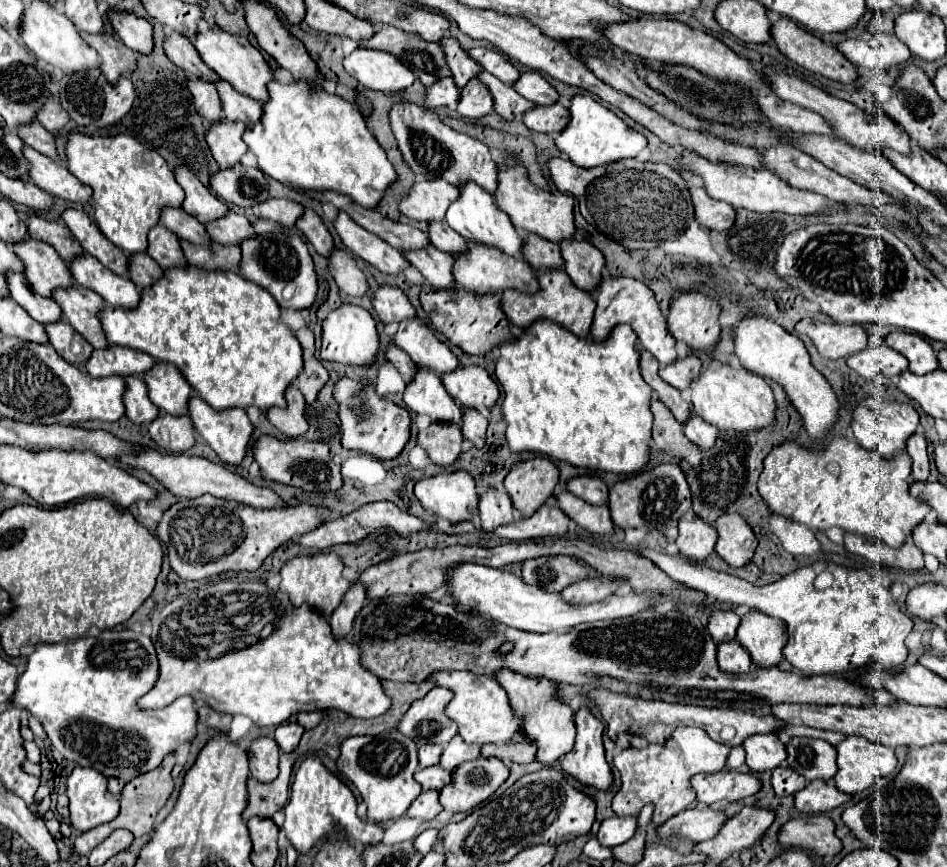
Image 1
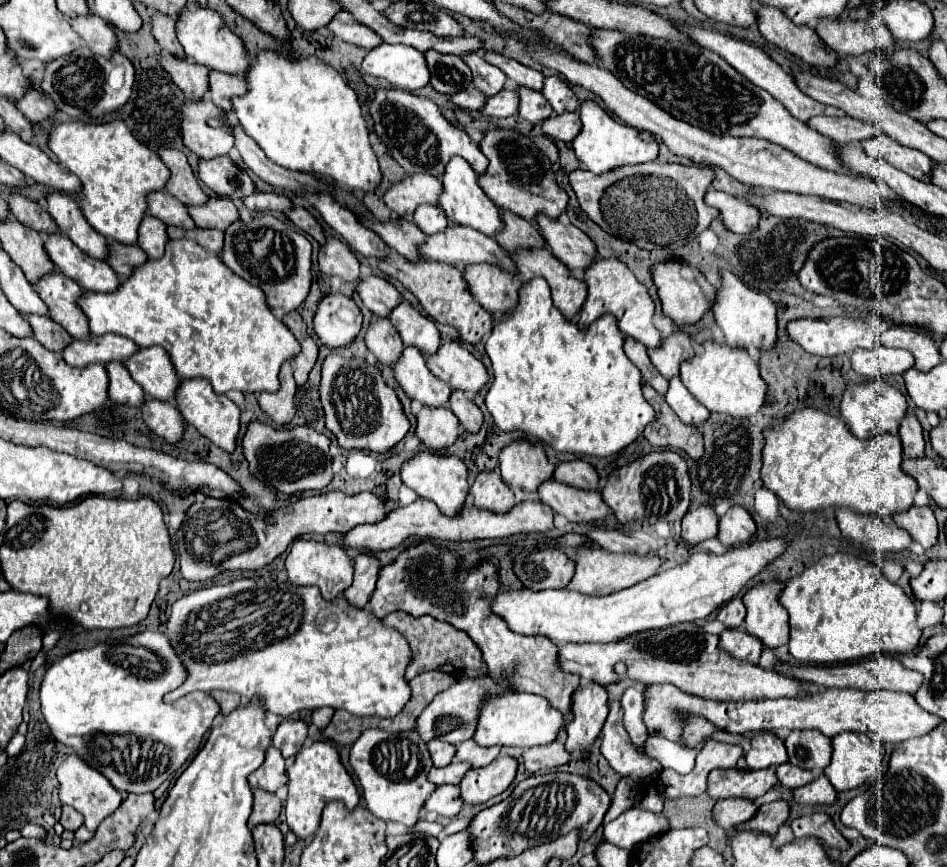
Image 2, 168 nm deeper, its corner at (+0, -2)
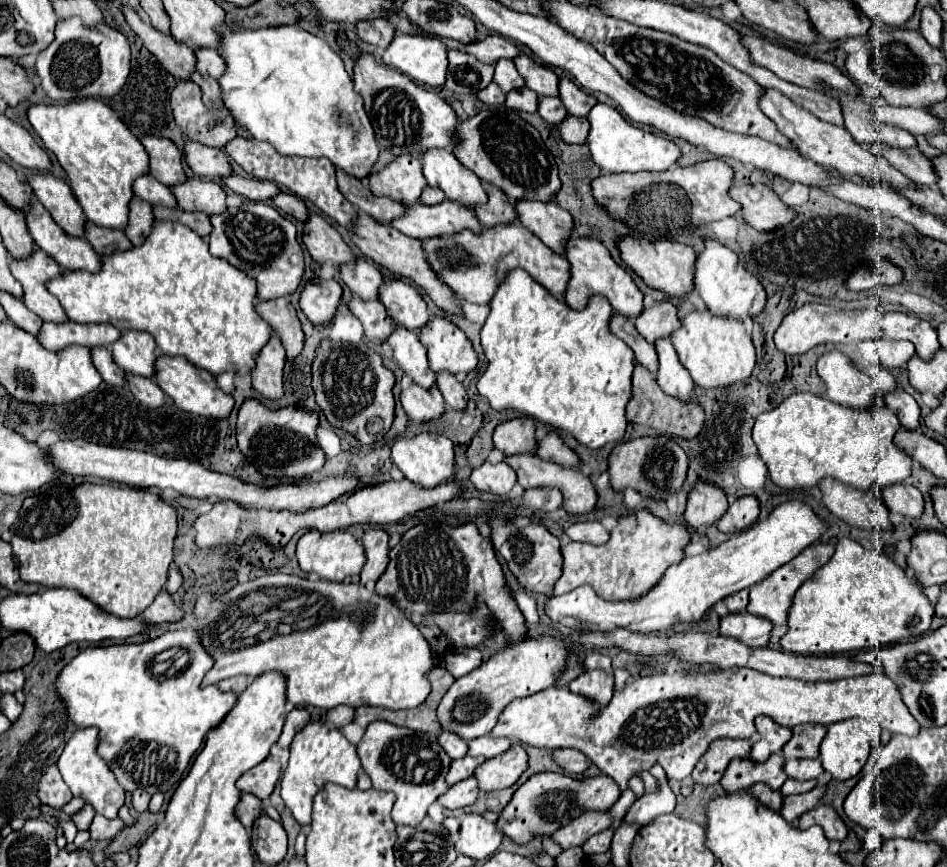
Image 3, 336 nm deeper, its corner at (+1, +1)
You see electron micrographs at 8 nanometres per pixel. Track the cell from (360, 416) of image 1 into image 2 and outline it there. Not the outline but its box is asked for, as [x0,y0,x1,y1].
[319,352,409,452]

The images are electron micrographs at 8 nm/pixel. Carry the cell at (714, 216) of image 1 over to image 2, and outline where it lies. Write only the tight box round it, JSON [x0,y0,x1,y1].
[705,190,761,234]

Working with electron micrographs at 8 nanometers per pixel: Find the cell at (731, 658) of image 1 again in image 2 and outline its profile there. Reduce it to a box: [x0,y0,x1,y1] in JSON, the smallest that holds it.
[719,628,763,664]

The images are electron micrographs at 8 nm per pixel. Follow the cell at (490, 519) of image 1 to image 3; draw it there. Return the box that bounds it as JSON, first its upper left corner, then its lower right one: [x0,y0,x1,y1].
[470,461,516,497]

